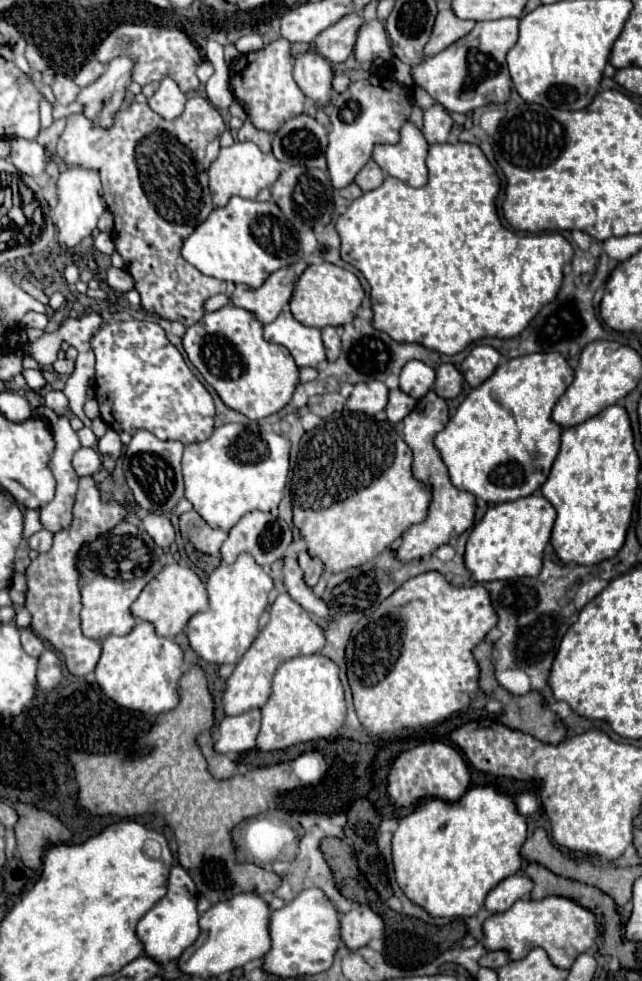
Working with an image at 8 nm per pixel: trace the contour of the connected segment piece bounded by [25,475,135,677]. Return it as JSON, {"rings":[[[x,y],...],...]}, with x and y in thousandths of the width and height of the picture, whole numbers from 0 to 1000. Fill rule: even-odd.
{"rings":[[[126,486],[123,501],[114,515],[114,531],[104,539],[95,539],[83,547],[83,558],[73,564],[64,564],[55,568],[42,578],[42,615],[39,621],[48,625],[48,641],[61,645],[61,649],[73,651],[89,664],[101,668],[104,682],[117,690],[132,690],[142,686],[154,674],[157,668],[157,655],[148,651],[139,651],[126,645],[123,625],[126,625],[126,598],[123,590],[126,584],[117,578],[120,576],[120,564],[126,556],[136,556],[139,551],[148,551],[170,539],[176,539],[182,533],[188,533],[207,519],[207,513],[185,513],[179,509],[160,511],[154,503],[154,494],[148,488]],[[92,625],[92,627],[83,627]],[[89,629],[95,629],[89,633]]]}

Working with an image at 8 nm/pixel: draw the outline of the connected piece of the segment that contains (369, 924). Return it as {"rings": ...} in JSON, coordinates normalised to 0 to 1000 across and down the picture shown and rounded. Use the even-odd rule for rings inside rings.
{"rings":[[[550,920],[550,927],[531,935],[531,957],[544,967],[559,967],[584,955],[597,955],[600,941],[575,923]]]}

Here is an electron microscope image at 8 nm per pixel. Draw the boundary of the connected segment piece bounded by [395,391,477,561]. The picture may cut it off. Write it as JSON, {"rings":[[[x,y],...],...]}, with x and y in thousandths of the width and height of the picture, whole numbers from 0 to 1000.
{"rings":[[[668,399],[659,407],[650,409],[650,415],[628,427],[628,441],[631,441],[631,450],[634,454],[643,458],[643,484],[656,490],[662,490],[665,494],[671,494],[674,498],[674,509],[668,515],[668,525],[662,531],[640,535],[631,545],[628,545],[628,554],[621,556],[621,560],[615,562],[618,568],[625,572],[643,572],[653,570],[659,566],[674,564],[684,556],[699,554],[706,543],[718,545],[721,541],[727,541],[731,537],[737,537],[740,533],[740,519],[743,519],[743,509],[737,507],[737,503],[724,503],[718,498],[712,498],[702,488],[699,488],[699,480],[693,476],[693,472],[687,470],[687,464],[674,452],[678,443],[693,437],[699,429],[699,415],[696,409],[690,405],[684,405],[678,399]]]}

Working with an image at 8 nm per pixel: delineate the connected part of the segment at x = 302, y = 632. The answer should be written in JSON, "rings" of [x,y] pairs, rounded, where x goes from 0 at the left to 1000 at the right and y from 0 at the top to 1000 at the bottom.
{"rings":[[[438,604],[425,619],[422,619],[422,631],[413,637],[413,641],[403,645],[403,649],[394,653],[388,664],[375,670],[366,684],[354,692],[347,719],[354,729],[372,729],[397,721],[410,721],[422,708],[422,692],[441,674],[463,670],[463,668],[484,668],[497,666],[506,657],[506,645],[503,641],[481,629],[481,625],[450,609],[450,604]]]}

